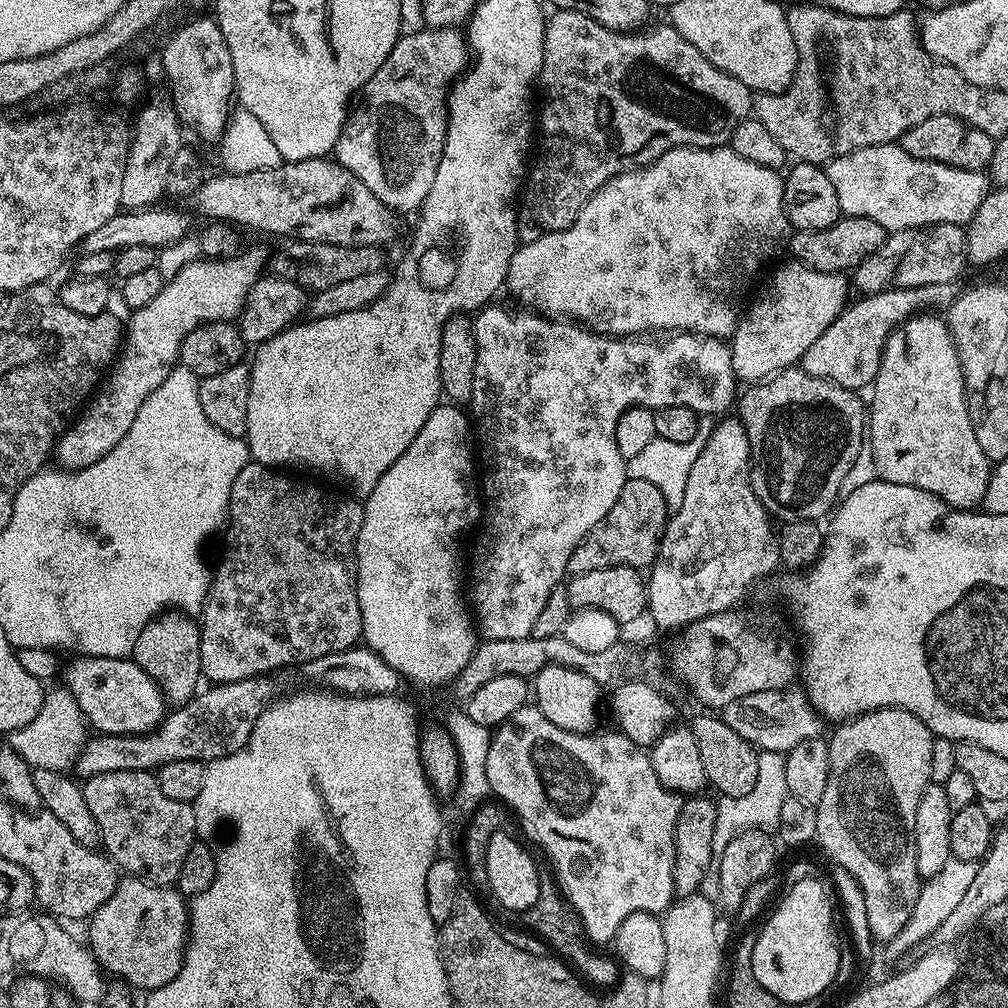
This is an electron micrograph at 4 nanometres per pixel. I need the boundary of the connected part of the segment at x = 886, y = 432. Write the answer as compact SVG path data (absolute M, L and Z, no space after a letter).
M917 314L905 320L899 328L893 332L892 336L886 342L884 347L884 357L880 363L880 369L874 381L872 392L872 404L870 400L870 415L866 420L866 436L872 445L874 454L874 466L876 467L877 477L891 484L898 486L914 486L918 490L926 490L934 494L942 502L946 502L949 508L958 508L961 510L976 510L984 503L986 486L992 477L993 465L982 454L982 446L978 446L978 438L974 438L974 426L968 413L968 399L964 393L964 375L960 369L960 359L956 353L956 347L952 342L952 337L948 334L947 323L940 320L936 314Z

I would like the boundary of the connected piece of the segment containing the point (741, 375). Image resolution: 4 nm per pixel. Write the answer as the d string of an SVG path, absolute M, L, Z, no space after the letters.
M787 263L773 274L760 300L754 301L752 309L741 315L736 331L730 337L737 381L767 380L784 368L799 365L810 345L824 333L830 322L838 319L849 303L850 280L847 275L819 272L804 264Z

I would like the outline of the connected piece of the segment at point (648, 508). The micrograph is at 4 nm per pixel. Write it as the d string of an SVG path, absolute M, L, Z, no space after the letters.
M631 478L625 479L622 494L618 494L618 502L610 506L610 514L598 522L598 526L591 528L584 536L584 540L570 554L568 572L572 576L590 574L590 570L606 570L610 566L626 566L627 564L637 570L651 569L660 553L660 539L664 537L664 528L668 524L670 509L668 503L662 498L662 490L650 482L642 482Z

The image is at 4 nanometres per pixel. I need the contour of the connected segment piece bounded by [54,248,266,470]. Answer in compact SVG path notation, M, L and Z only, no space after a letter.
M252 248L249 252L241 251L223 259L197 258L189 264L184 264L176 272L176 277L165 283L163 290L150 302L150 306L142 306L135 309L126 321L126 335L122 340L122 347L118 353L118 359L114 367L107 373L106 379L99 385L98 391L87 401L86 407L75 417L74 423L64 429L64 435L56 442L54 460L64 470L75 470L94 466L94 462L101 460L122 438L126 438L126 430L134 426L134 418L138 410L142 410L142 402L166 382L166 378L177 367L182 350L182 342L196 328L204 324L218 322L219 320L235 321L244 303L248 301L248 295L252 292L257 280L260 279L266 268L266 256L260 248Z

